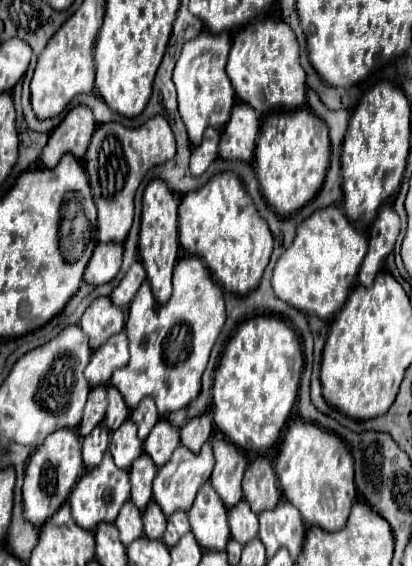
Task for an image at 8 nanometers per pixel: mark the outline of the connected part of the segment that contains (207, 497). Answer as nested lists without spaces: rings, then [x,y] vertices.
[[[206,482],[188,510],[192,532],[204,550],[224,550],[230,540],[230,528],[226,522],[226,506],[214,492],[212,484]]]

